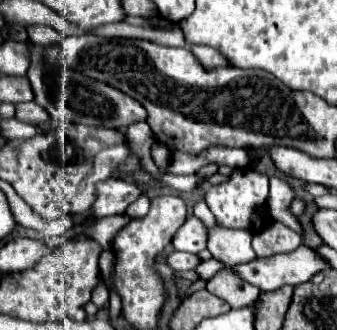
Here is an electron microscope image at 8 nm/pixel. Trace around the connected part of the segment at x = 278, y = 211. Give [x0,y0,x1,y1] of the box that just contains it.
[268,178,302,234]

